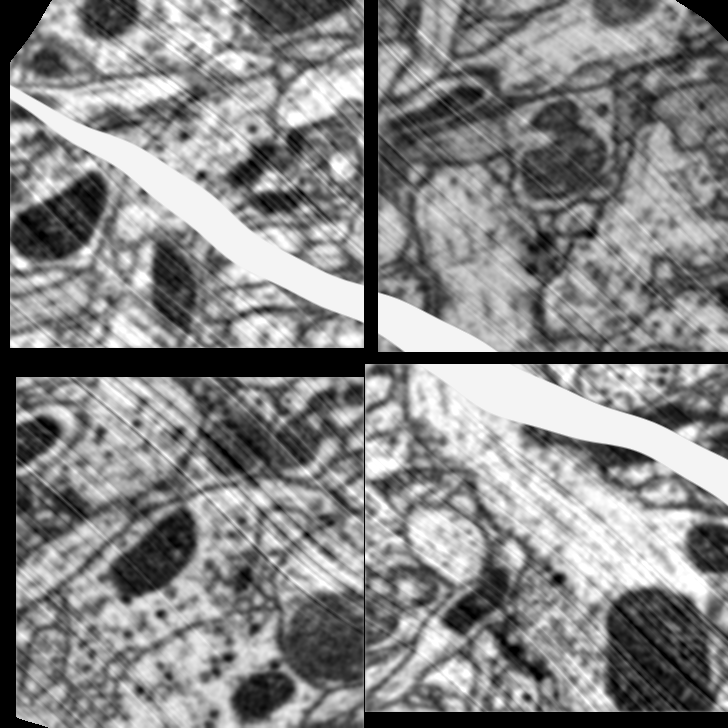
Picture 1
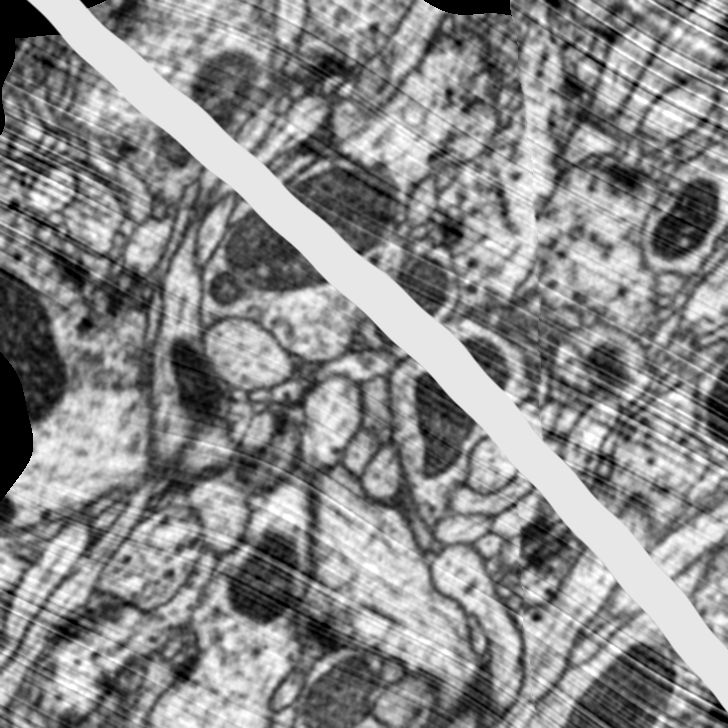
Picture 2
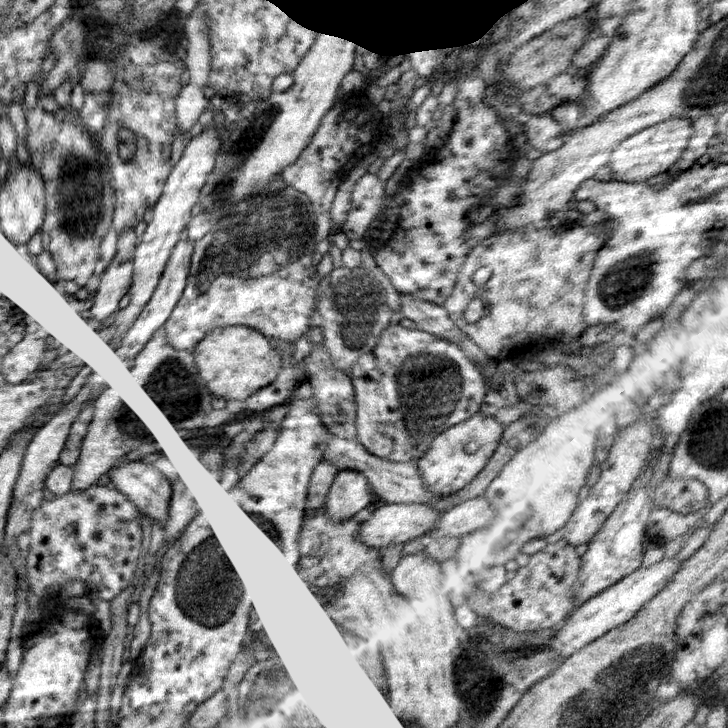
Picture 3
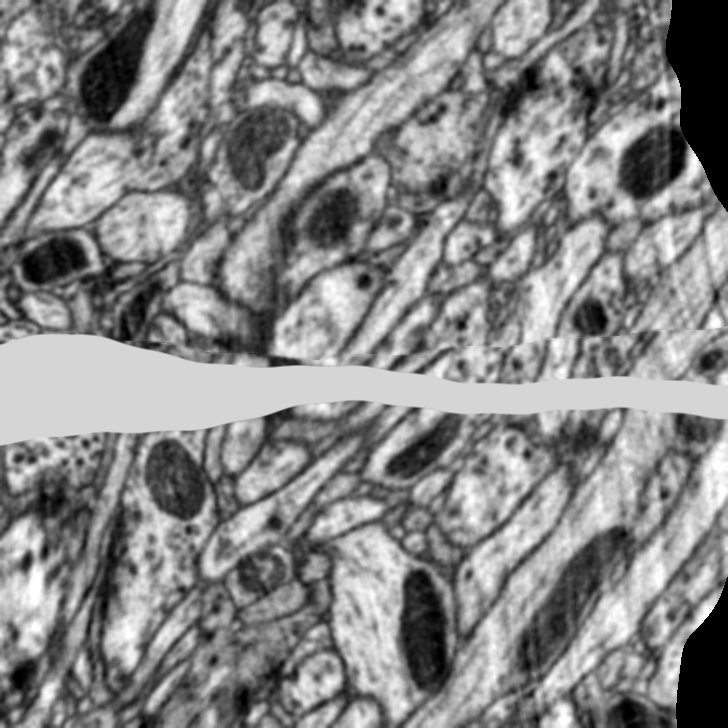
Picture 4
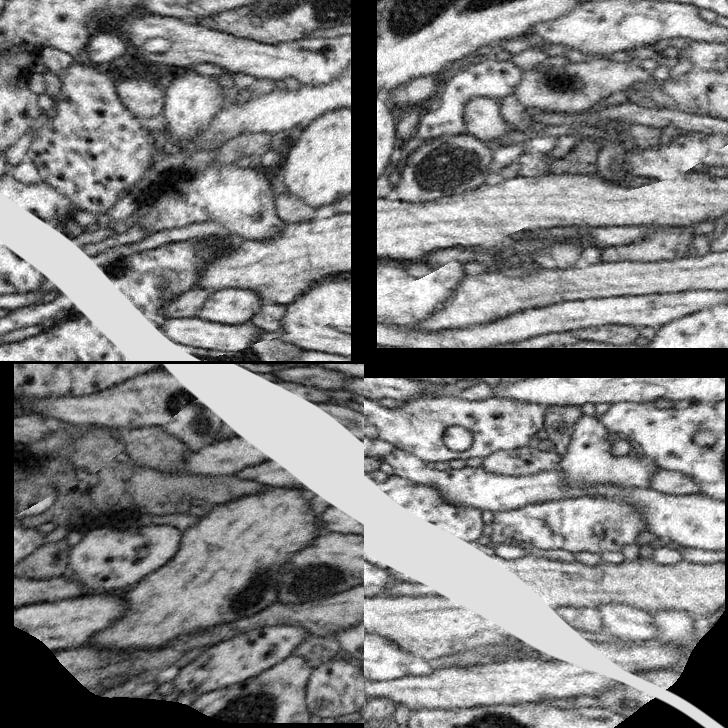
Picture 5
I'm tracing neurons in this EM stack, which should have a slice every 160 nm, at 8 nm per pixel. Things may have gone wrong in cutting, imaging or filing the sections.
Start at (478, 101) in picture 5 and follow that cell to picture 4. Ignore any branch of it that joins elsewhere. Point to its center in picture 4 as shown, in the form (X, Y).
(300, 100)

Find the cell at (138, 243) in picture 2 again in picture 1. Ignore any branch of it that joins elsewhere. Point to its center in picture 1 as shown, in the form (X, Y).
(455, 676)

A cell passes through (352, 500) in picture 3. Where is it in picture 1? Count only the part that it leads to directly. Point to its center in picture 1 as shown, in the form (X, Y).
(377, 387)

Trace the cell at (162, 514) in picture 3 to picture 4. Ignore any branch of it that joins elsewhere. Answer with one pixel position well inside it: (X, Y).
(44, 308)

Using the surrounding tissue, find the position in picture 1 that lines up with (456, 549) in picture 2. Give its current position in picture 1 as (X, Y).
(386, 246)

